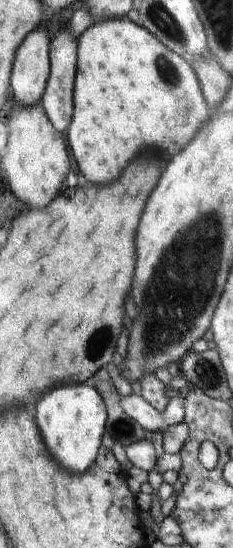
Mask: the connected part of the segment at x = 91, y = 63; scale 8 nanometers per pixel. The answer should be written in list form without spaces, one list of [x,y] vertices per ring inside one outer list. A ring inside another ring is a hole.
[[[128,16],[126,17],[110,17],[110,19],[104,19],[104,21],[97,21],[92,24],[82,35],[80,41],[80,69],[79,76],[77,77],[77,85],[75,89],[76,109],[75,117],[69,129],[69,141],[72,141],[72,149],[78,157],[78,163],[82,165],[82,171],[86,173],[86,177],[94,183],[110,183],[110,181],[116,181],[118,177],[122,177],[124,169],[128,167],[130,161],[134,161],[138,155],[140,155],[140,149],[142,147],[148,147],[148,145],[158,145],[162,147],[168,155],[174,155],[178,153],[184,145],[188,145],[188,141],[192,137],[196,137],[194,133],[198,131],[200,123],[208,119],[208,107],[207,103],[204,103],[204,97],[200,89],[200,84],[196,77],[196,73],[189,64],[189,61],[180,57],[178,53],[174,53],[172,49],[168,49],[167,45],[164,45],[163,41],[159,38],[156,39],[153,33],[150,33],[144,26],[139,23],[132,22]]]

